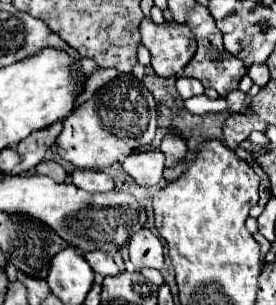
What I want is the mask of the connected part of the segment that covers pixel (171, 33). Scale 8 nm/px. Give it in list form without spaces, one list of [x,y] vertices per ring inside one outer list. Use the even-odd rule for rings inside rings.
[[[145,17],[139,25],[141,43],[151,53],[151,67],[159,77],[179,75],[195,55],[195,37],[187,25],[163,23],[157,25]]]

